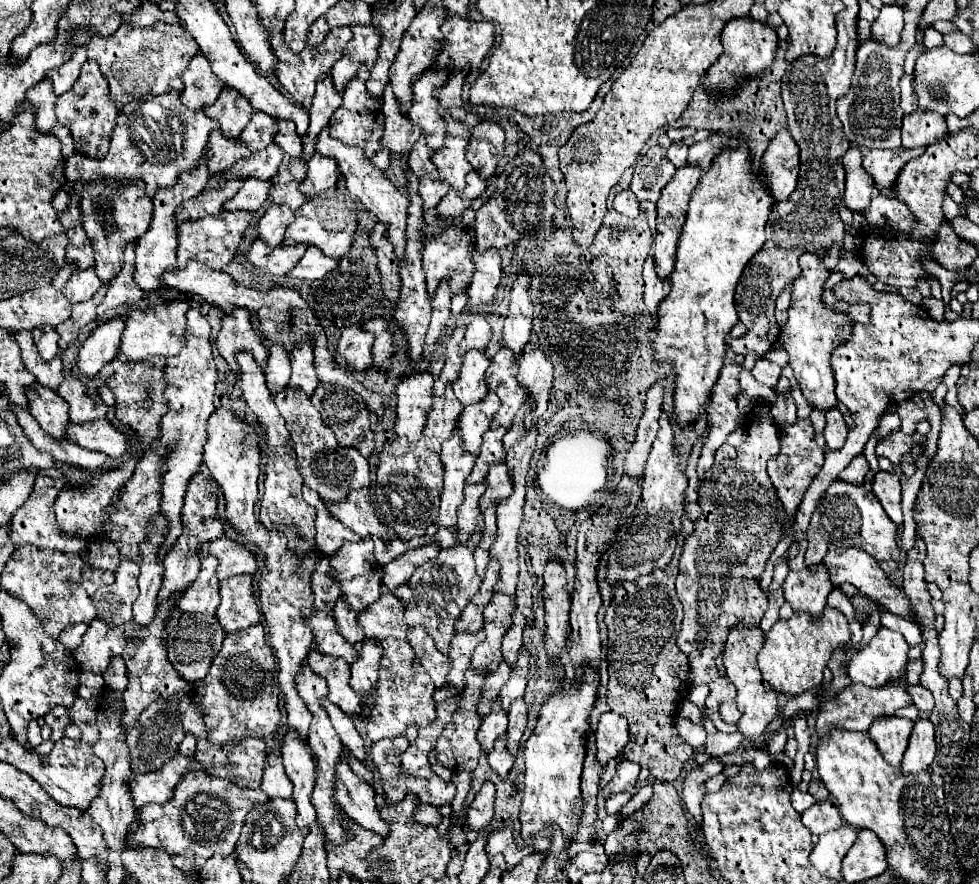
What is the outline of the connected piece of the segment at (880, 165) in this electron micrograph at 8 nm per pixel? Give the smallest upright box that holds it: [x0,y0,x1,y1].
[863,148,925,196]

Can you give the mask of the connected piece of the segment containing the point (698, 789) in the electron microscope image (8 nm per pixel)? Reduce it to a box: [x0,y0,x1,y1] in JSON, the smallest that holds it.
[683,760,723,822]

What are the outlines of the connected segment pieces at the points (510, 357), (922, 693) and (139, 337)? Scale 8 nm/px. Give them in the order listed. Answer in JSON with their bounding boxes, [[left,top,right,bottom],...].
[[487,348,529,426],[907,684,933,712],[121,300,189,360]]

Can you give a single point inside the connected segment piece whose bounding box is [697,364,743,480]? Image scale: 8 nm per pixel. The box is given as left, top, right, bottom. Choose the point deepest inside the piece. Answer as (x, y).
(723, 416)

